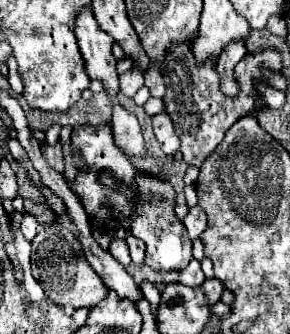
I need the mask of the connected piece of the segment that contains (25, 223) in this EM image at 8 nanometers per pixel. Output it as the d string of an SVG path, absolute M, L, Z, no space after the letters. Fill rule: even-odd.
M23 213L23 221L21 221L21 231L23 231L23 235L25 235L25 239L27 241L31 241L35 235L37 235L37 229L39 229L39 223L37 223L37 219L35 219L35 215L33 213Z

